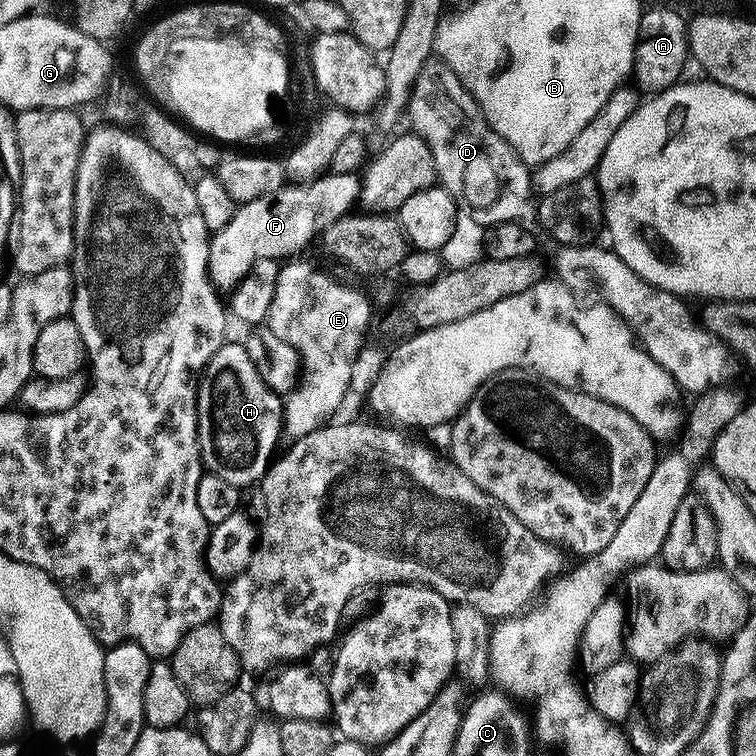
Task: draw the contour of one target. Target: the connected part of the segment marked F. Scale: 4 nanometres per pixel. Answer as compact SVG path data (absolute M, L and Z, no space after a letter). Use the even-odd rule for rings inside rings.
M329 171L317 180L285 183L283 188L239 205L234 218L230 218L226 226L215 229L210 236L208 277L213 286L221 293L231 293L258 262L284 262L303 253L300 251L311 242L315 232L315 236L323 233L357 207L360 182L361 177L355 172Z

